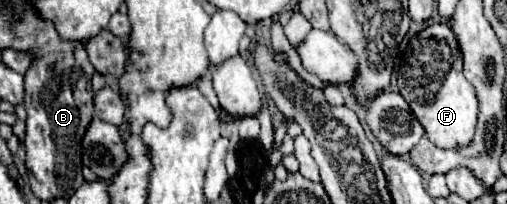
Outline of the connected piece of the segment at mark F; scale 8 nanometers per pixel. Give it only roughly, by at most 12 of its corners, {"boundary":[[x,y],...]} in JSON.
{"boundary":[[448,24],[408,42],[398,86],[438,148],[470,144],[478,98]]}

